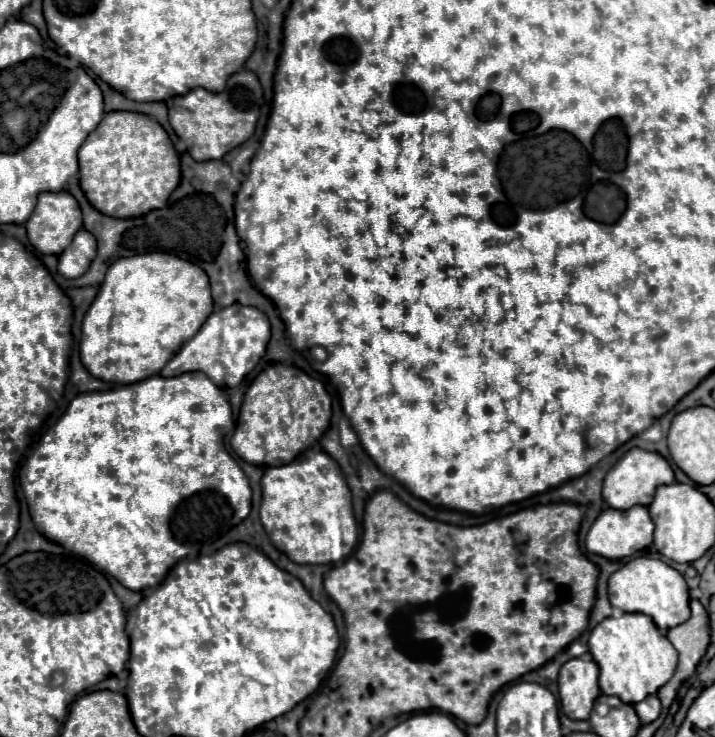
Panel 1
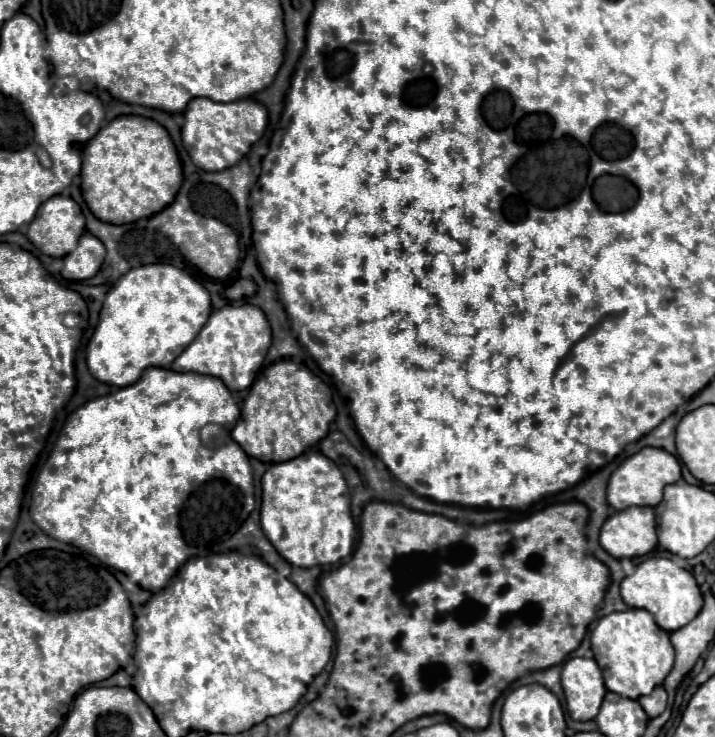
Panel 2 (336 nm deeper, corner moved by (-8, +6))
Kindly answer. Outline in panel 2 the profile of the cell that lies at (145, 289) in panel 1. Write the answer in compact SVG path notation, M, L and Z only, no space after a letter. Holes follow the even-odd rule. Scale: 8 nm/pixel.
M172 265L130 269L108 291L98 327L86 347L90 373L108 385L128 387L148 367L168 367L200 333L212 313L208 291L188 273Z

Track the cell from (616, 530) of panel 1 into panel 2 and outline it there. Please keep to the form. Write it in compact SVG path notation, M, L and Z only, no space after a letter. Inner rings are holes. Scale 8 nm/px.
M628 507L606 519L600 545L616 559L642 557L656 547L656 515L652 507Z

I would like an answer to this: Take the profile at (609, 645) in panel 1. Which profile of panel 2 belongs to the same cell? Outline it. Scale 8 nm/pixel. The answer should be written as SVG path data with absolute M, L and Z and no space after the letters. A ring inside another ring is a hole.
M626 609L602 617L590 635L590 643L594 659L604 675L606 689L628 699L650 695L654 687L662 685L674 665L670 633L660 629L646 609Z

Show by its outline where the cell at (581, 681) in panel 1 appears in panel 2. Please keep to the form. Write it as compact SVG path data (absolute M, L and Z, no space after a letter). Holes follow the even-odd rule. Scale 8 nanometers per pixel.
M572 657L564 663L562 689L566 709L574 721L594 719L606 693L600 667L594 659L584 657Z

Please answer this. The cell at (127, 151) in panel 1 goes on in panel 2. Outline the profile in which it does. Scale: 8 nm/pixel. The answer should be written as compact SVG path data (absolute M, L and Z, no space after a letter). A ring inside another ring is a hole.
M122 115L112 119L88 141L82 157L82 197L88 209L106 223L124 225L156 215L174 201L182 185L182 167L168 131L146 117Z

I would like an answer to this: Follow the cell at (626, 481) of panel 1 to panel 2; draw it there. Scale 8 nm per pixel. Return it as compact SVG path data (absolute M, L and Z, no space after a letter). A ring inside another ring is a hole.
M644 447L642 451L638 451L636 455L628 457L610 477L608 481L608 503L616 509L616 511L624 511L628 507L634 505L648 505L648 507L656 507L662 501L662 489L668 483L676 483L680 481L680 463L674 455L670 455L664 449L656 449L656 447Z

